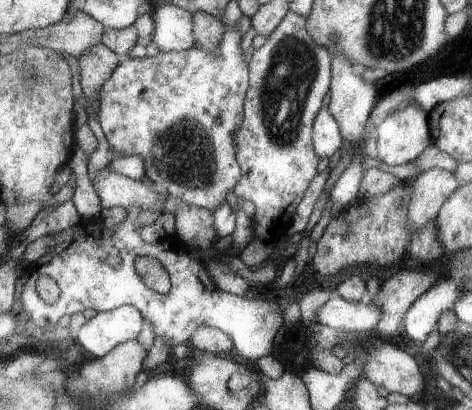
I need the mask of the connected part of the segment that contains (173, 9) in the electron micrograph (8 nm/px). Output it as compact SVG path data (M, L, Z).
M173 4L159 6L153 12L153 46L157 52L187 52L197 46L193 32L193 14Z

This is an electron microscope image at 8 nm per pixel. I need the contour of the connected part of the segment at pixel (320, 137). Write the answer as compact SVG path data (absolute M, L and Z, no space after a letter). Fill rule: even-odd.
M323 106L313 122L313 148L321 160L331 158L337 150L343 150L343 136L333 114Z

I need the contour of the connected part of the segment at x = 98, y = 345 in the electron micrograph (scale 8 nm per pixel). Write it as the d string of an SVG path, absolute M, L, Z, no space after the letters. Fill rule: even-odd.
M121 306L111 312L95 314L79 328L79 332L75 332L75 340L83 352L99 360L115 346L135 340L143 328L143 322L145 318L135 306Z

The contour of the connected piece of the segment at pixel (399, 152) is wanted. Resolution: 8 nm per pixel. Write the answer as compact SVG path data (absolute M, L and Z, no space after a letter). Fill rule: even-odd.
M411 102L407 108L387 116L387 120L373 130L373 138L377 140L379 162L389 166L411 164L427 146L433 144L429 114Z

